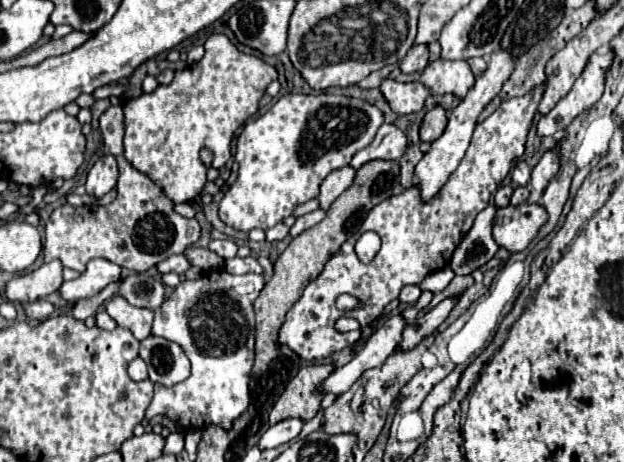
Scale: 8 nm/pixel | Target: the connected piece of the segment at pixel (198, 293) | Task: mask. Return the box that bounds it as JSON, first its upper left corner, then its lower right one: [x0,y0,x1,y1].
[146,270,264,430]

